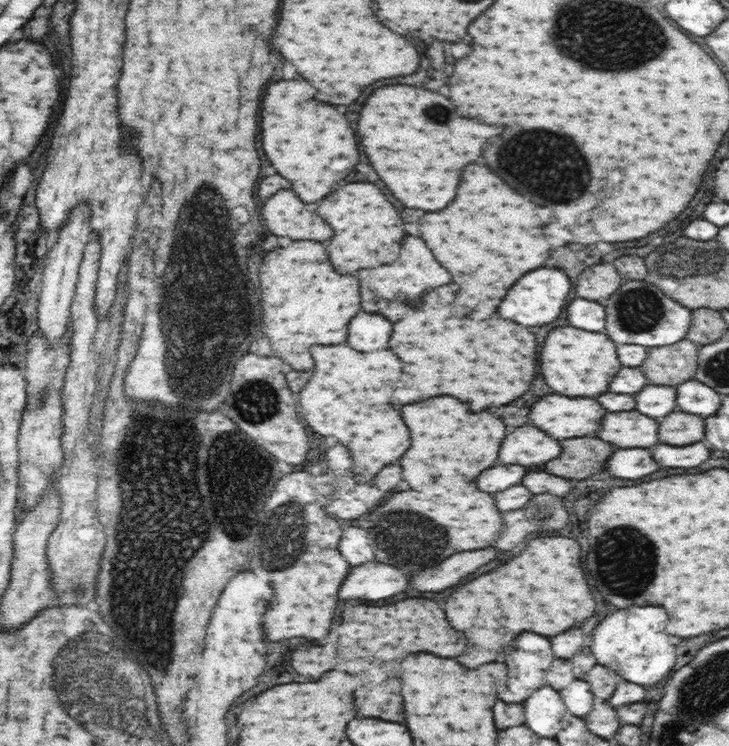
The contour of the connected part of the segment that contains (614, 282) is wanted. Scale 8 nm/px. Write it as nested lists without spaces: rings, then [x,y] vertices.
[[[596,264],[580,274],[574,292],[578,298],[603,303],[623,282],[613,264]]]

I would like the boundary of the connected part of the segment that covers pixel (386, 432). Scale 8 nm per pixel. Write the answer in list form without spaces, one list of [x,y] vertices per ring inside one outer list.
[[[346,344],[338,346],[314,346],[310,348],[316,366],[312,370],[312,378],[304,386],[304,390],[298,394],[302,418],[306,424],[322,434],[322,436],[334,436],[340,444],[344,444],[354,460],[354,478],[356,482],[366,483],[374,478],[386,464],[398,460],[408,448],[410,448],[410,432],[406,424],[400,418],[398,410],[382,412],[382,422],[378,424],[378,430],[370,434],[370,416],[360,414],[360,424],[352,420],[352,386],[366,386],[366,372],[382,372],[388,366],[388,372],[400,372],[400,360],[392,354],[392,350],[380,350],[362,354],[352,350]]]

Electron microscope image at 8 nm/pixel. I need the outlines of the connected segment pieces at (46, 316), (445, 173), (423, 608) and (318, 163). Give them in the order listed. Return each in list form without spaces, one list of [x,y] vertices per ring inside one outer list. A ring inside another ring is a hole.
[[[88,203],[77,204],[68,216],[68,222],[58,230],[56,243],[49,249],[43,270],[42,290],[39,294],[37,317],[38,328],[42,335],[48,339],[49,344],[54,344],[66,330],[70,323],[76,284],[80,278],[80,263],[84,250],[94,234],[90,227],[91,210]]]
[[[396,84],[374,90],[360,112],[358,136],[370,164],[388,190],[408,208],[442,210],[456,196],[462,168],[480,156],[484,140],[500,134],[500,126],[458,116],[442,94]]]
[[[422,598],[382,604],[382,608],[354,608],[354,612],[350,612],[350,616],[346,616],[346,620],[342,620],[334,632],[330,632],[330,640],[305,639],[315,642],[299,644],[292,654],[292,666],[300,676],[307,677],[308,682],[310,678],[318,680],[337,664],[336,670],[344,670],[361,678],[354,677],[359,683],[354,692],[354,706],[358,714],[400,724],[404,724],[405,719],[403,697],[398,692],[399,664],[402,658],[412,652],[432,652],[436,656],[454,658],[460,656],[466,648],[466,638],[462,632],[448,626],[444,610],[434,600]],[[390,688],[394,688],[394,692],[390,693]]]
[[[286,80],[276,82],[266,88],[262,98],[262,146],[264,154],[270,162],[284,174],[290,184],[294,184],[294,192],[302,202],[318,202],[332,192],[332,184],[346,178],[348,172],[358,164],[358,140],[354,130],[346,122],[334,106],[318,104],[316,100],[304,100],[296,94],[296,86],[304,84],[306,80]]]

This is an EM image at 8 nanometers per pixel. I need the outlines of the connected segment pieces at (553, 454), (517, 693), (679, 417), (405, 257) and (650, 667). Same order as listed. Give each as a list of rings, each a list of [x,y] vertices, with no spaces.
[[[520,426],[516,432],[510,432],[502,440],[498,462],[500,464],[520,464],[520,466],[538,466],[548,460],[558,458],[562,452],[558,440],[546,436],[534,426]]]
[[[534,632],[518,634],[506,648],[504,648],[504,662],[508,664],[508,682],[500,686],[498,698],[504,702],[524,702],[534,690],[542,688],[546,680],[542,678],[548,666],[554,661],[554,654],[550,650],[550,640],[546,636],[538,636]]]
[[[676,410],[658,420],[658,440],[670,446],[686,446],[704,438],[704,418]]]
[[[406,236],[402,240],[402,248],[398,254],[398,260],[392,264],[382,264],[372,270],[362,270],[356,274],[360,278],[360,294],[362,294],[362,308],[364,312],[382,314],[388,320],[396,322],[404,316],[404,306],[412,304],[410,300],[418,300],[424,292],[432,290],[434,286],[442,286],[450,282],[450,274],[442,264],[438,264],[418,236]]]
[[[630,606],[624,610],[614,610],[594,628],[594,634],[592,634],[594,642],[592,642],[590,652],[597,658],[598,664],[611,668],[624,680],[647,688],[664,680],[666,676],[670,676],[670,672],[674,670],[674,664],[676,664],[676,660],[672,660],[672,658],[674,658],[674,646],[676,646],[678,638],[666,634],[666,630],[664,630],[666,622],[668,622],[668,616],[662,606]]]

